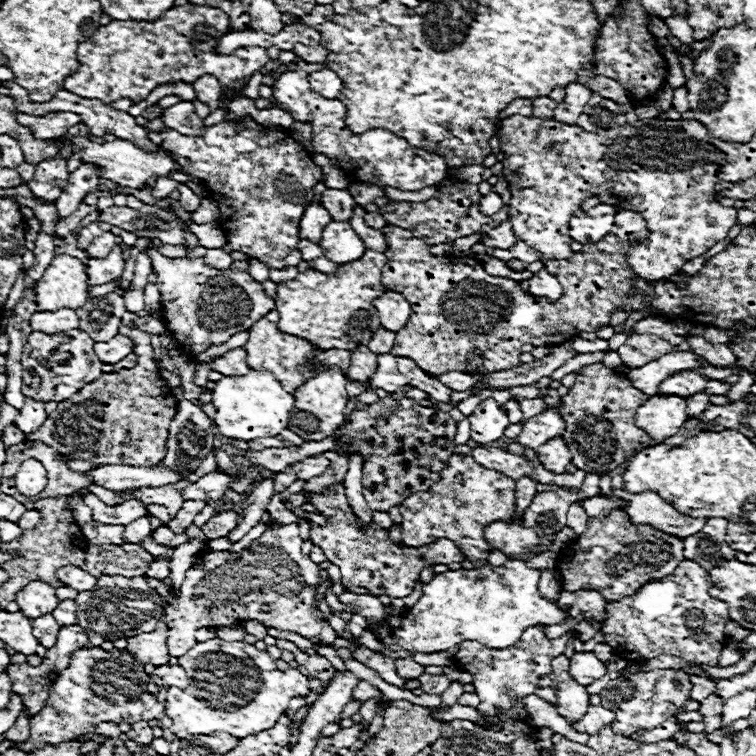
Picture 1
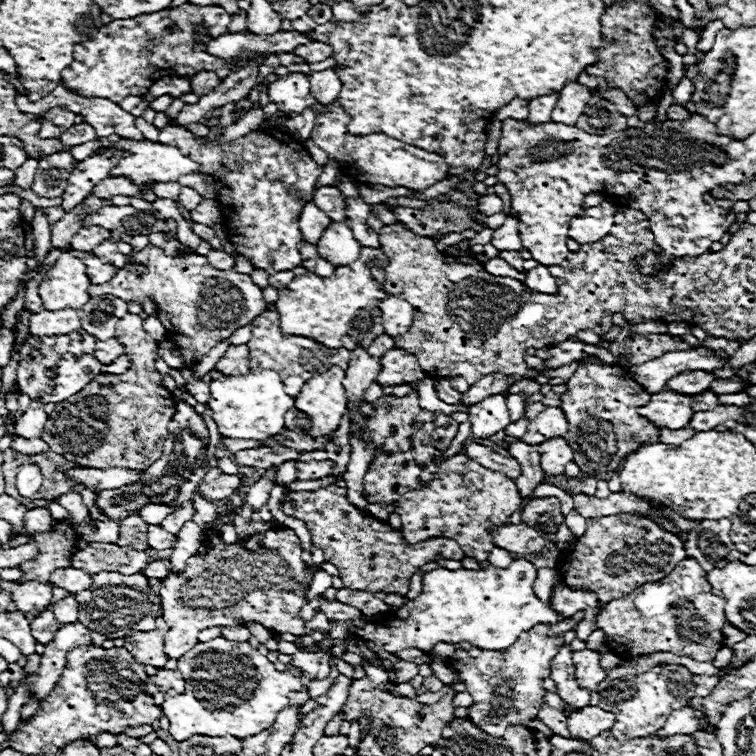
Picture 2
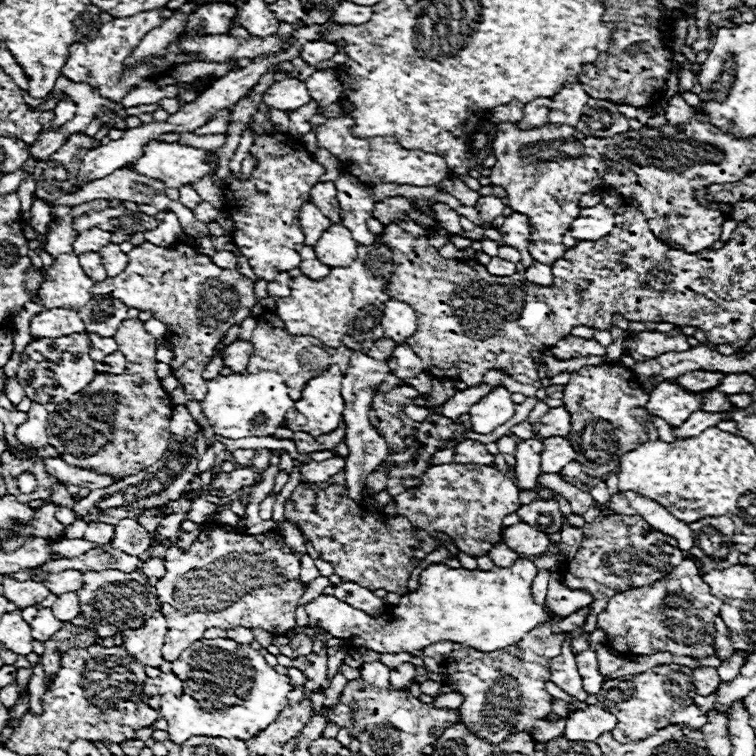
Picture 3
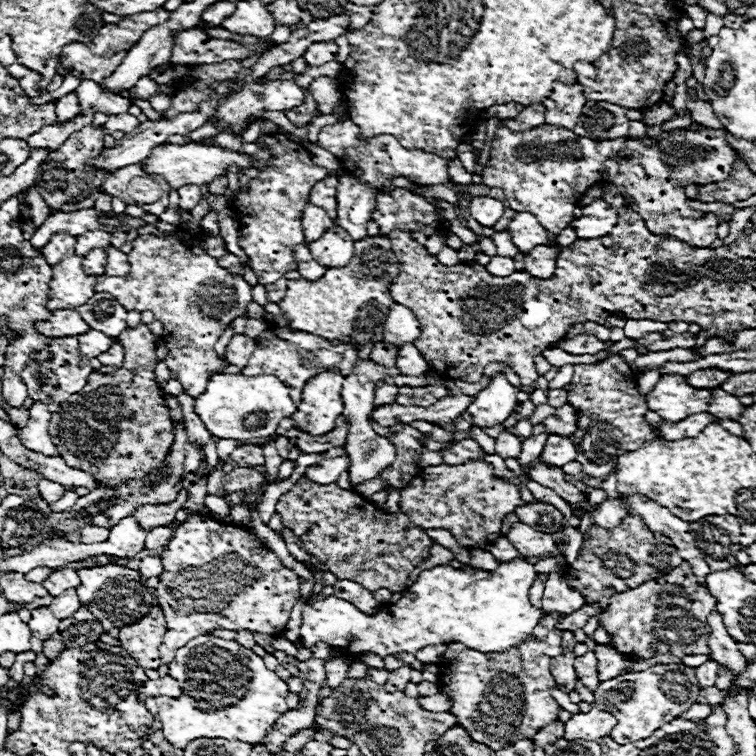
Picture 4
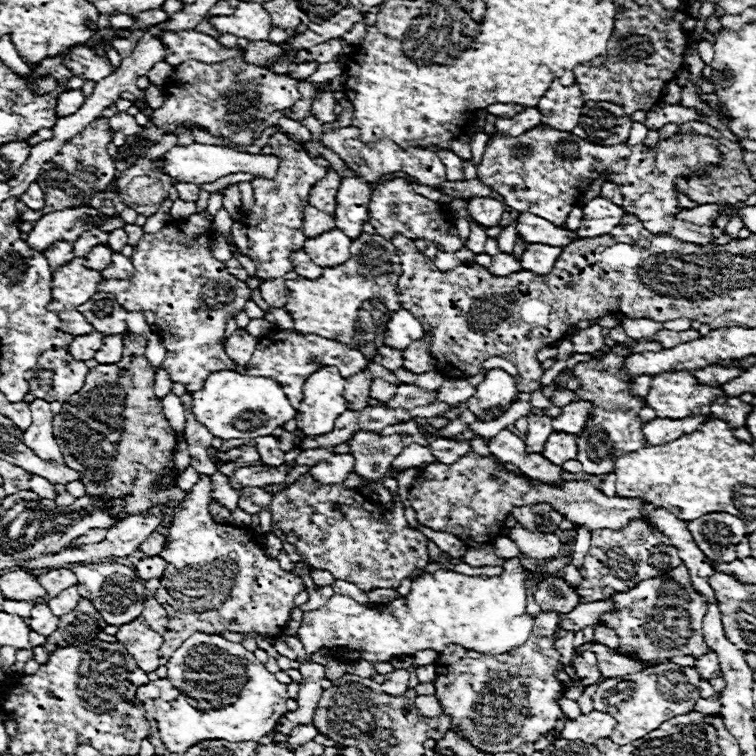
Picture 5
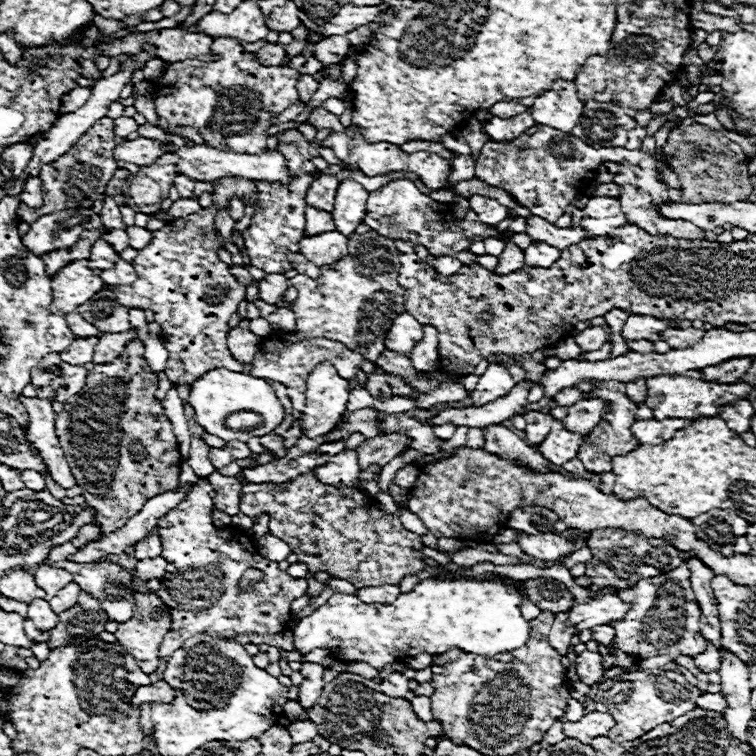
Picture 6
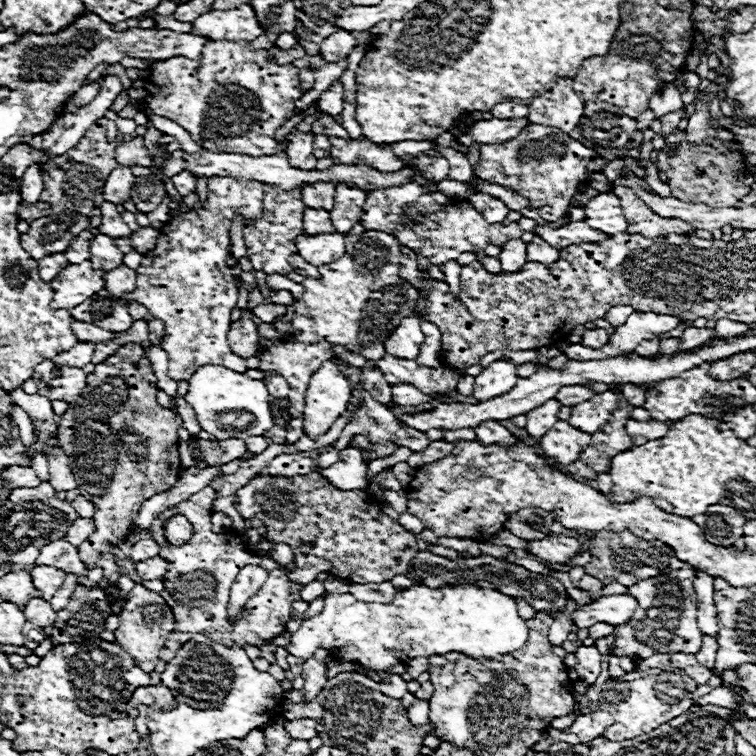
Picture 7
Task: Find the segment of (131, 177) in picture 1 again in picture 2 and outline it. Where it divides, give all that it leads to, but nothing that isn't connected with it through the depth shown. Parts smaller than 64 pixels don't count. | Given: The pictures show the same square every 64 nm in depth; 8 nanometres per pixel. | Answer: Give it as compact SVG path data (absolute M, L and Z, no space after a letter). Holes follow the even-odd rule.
M118 140L114 146L124 150L132 150L132 156L124 158L112 174L126 174L134 180L134 184L142 184L148 180L154 182L178 182L180 176L198 174L200 164L194 162L190 156L182 154L174 146L150 142L150 140Z

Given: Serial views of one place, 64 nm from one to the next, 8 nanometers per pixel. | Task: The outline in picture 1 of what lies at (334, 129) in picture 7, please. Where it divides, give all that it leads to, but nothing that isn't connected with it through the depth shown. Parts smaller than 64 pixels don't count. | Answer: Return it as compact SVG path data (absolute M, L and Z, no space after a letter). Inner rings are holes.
M330 68L308 74L308 80L310 80L312 90L318 92L320 96L324 96L324 98L336 98L338 92L342 90L340 76L334 70L330 70Z

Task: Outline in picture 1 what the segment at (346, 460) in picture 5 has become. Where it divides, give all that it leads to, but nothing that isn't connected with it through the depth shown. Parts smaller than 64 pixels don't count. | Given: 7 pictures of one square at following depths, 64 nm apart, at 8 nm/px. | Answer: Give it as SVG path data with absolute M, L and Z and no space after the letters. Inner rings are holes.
M310 456L310 458L304 458L302 462L292 464L292 468L300 480L310 480L314 476L320 476L326 472L328 466L330 466L330 460L326 460L324 456L316 456L316 458Z

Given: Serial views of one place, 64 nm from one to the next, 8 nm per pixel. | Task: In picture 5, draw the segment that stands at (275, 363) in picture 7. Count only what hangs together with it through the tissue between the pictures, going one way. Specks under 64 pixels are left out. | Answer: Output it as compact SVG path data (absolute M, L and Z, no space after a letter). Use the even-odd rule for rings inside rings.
M286 330L284 340L274 340L270 334L262 336L258 340L258 348L256 348L252 360L248 362L246 372L274 378L282 386L300 386L302 388L308 374L318 370L318 366L336 366L340 370L342 378L350 378L350 376L358 374L366 364L368 364L368 360L358 350L352 350L346 344L340 344L340 342L334 342L334 340L328 340L322 336L314 336L314 334L302 336L302 334L296 334L294 330Z

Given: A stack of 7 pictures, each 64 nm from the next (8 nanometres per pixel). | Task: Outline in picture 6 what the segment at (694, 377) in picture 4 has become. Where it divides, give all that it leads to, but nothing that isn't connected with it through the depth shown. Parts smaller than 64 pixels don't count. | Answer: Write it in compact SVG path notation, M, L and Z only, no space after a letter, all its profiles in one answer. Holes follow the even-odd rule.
M730 358L716 366L702 368L702 376L710 382L734 382L742 378L742 374L746 374L750 366L752 366L752 358Z

